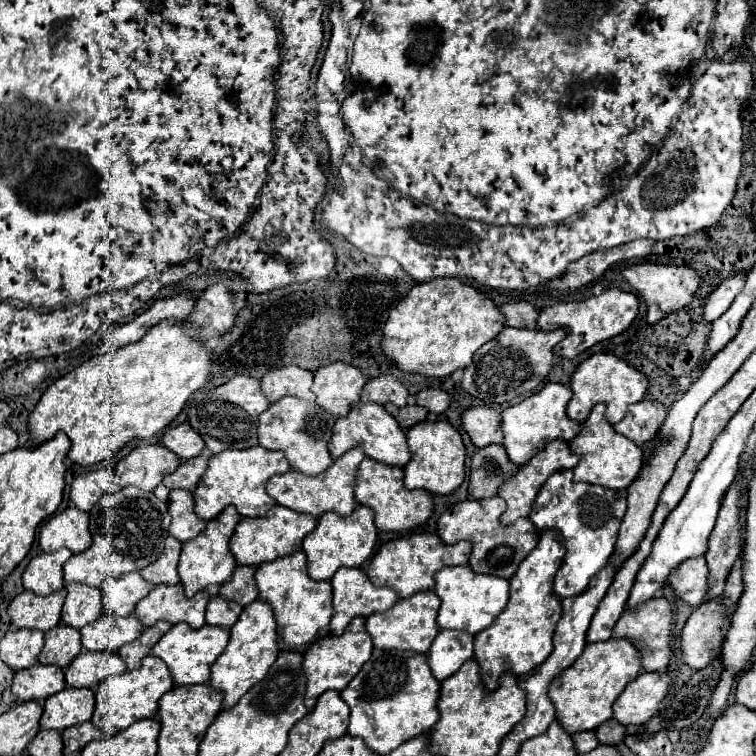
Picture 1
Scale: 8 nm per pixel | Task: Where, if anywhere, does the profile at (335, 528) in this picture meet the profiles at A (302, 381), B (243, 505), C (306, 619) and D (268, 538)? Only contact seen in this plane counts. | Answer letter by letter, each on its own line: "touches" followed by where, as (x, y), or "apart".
A: apart
B: apart
C: touches (307, 570)
D: touches (308, 533)

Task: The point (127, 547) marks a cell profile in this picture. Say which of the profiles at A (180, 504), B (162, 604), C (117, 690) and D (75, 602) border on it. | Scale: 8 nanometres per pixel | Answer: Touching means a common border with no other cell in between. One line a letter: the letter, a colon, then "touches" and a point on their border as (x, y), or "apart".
A: touches (170, 519)
B: apart
C: apart
D: touches (83, 583)

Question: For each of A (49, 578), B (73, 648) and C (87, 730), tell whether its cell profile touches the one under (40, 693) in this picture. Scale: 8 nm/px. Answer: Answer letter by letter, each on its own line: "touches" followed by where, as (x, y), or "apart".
A: apart
B: touches (51, 663)
C: apart

